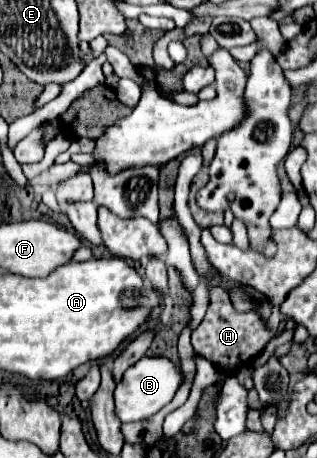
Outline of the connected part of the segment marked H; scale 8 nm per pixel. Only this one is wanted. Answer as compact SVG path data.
M210 287L208 291L210 291L210 303L208 303L202 323L192 331L192 347L194 347L194 351L204 355L214 365L228 367L228 369L240 367L248 359L256 357L274 333L270 333L266 329L266 323L260 321L260 317L256 313L236 311L228 297L228 291L224 291L220 287Z

